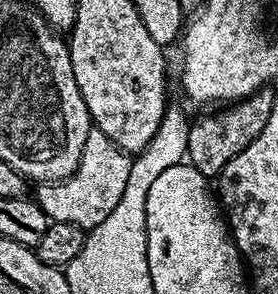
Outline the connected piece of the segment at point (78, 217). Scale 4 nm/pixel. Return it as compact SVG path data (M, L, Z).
M92 128L88 132L88 140L84 140L84 152L80 156L80 164L70 178L62 182L47 182L37 187L36 201L38 207L46 213L51 222L76 224L84 231L92 231L120 204L120 196L124 196L124 183L128 181L128 168L132 161L127 154L104 132Z

